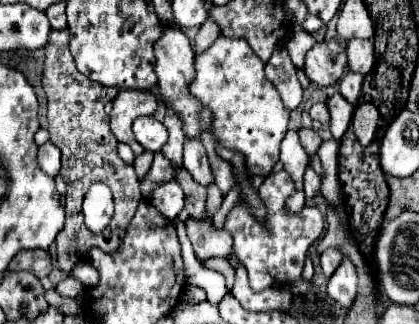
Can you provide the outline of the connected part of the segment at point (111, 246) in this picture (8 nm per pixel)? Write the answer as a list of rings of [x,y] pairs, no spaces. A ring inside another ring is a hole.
[[[52,30],[48,44],[46,44],[46,64],[42,72],[42,86],[46,90],[48,98],[48,132],[50,132],[50,142],[56,144],[62,150],[62,168],[60,176],[68,184],[66,190],[66,222],[60,234],[56,236],[56,256],[58,256],[58,266],[64,272],[70,272],[72,266],[78,260],[84,260],[86,252],[90,248],[100,248],[104,252],[114,252],[120,248],[124,240],[124,232],[136,212],[138,202],[142,200],[140,196],[140,180],[134,172],[132,164],[126,164],[118,158],[116,154],[116,136],[112,136],[108,116],[104,112],[104,104],[114,100],[118,94],[118,88],[104,88],[102,84],[96,84],[94,80],[88,80],[82,76],[76,68],[76,62],[72,60],[70,54],[70,32],[66,30]],[[96,182],[106,184],[112,190],[114,196],[114,218],[112,224],[96,236],[90,232],[84,224],[84,214],[82,214],[82,202],[88,192],[88,188]]]

